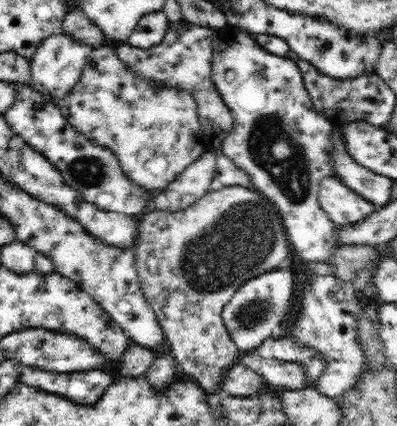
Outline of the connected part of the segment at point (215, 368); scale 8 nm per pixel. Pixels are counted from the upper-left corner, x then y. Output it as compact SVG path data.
M226 186L218 191L209 191L203 195L197 202L189 205L185 210L179 212L169 212L162 210L152 210L143 216L143 220L138 224L136 231L136 242L133 250L135 255L135 266L137 280L139 281L140 292L143 293L151 308L155 311L158 321L165 331L166 342L168 350L174 354L176 362L181 364L182 371L189 376L193 376L197 380L197 384L208 394L218 392L220 389L220 381L225 376L225 372L229 370L230 366L235 364L235 360L239 358L239 348L234 343L233 338L230 337L229 330L226 329L225 322L222 319L222 310L225 308L227 302L237 292L238 288L247 281L258 277L260 274L269 273L273 269L279 269L281 262L285 258L289 258L289 252L292 248L288 242L287 235L283 226L278 226L279 214L277 209L272 205L272 202L267 200L257 190L251 190L244 186Z

